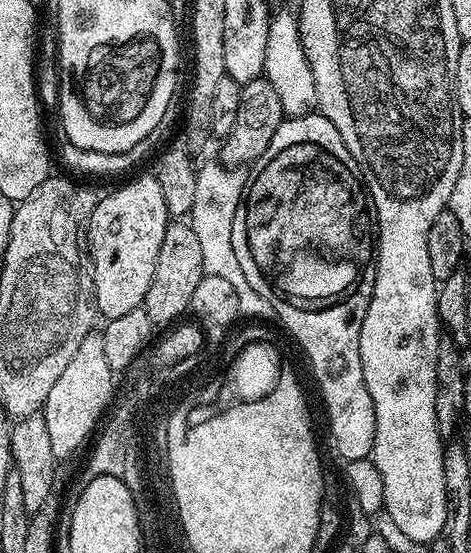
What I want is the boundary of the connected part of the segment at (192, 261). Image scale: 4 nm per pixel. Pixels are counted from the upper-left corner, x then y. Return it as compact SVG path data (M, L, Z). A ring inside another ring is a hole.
M178 218L171 219L164 230L164 242L160 242L160 254L156 254L156 270L152 274L152 286L148 286L148 294L142 303L151 325L173 325L185 317L182 315L190 312L192 294L204 275L203 266L204 257L200 251L200 242L189 223Z

